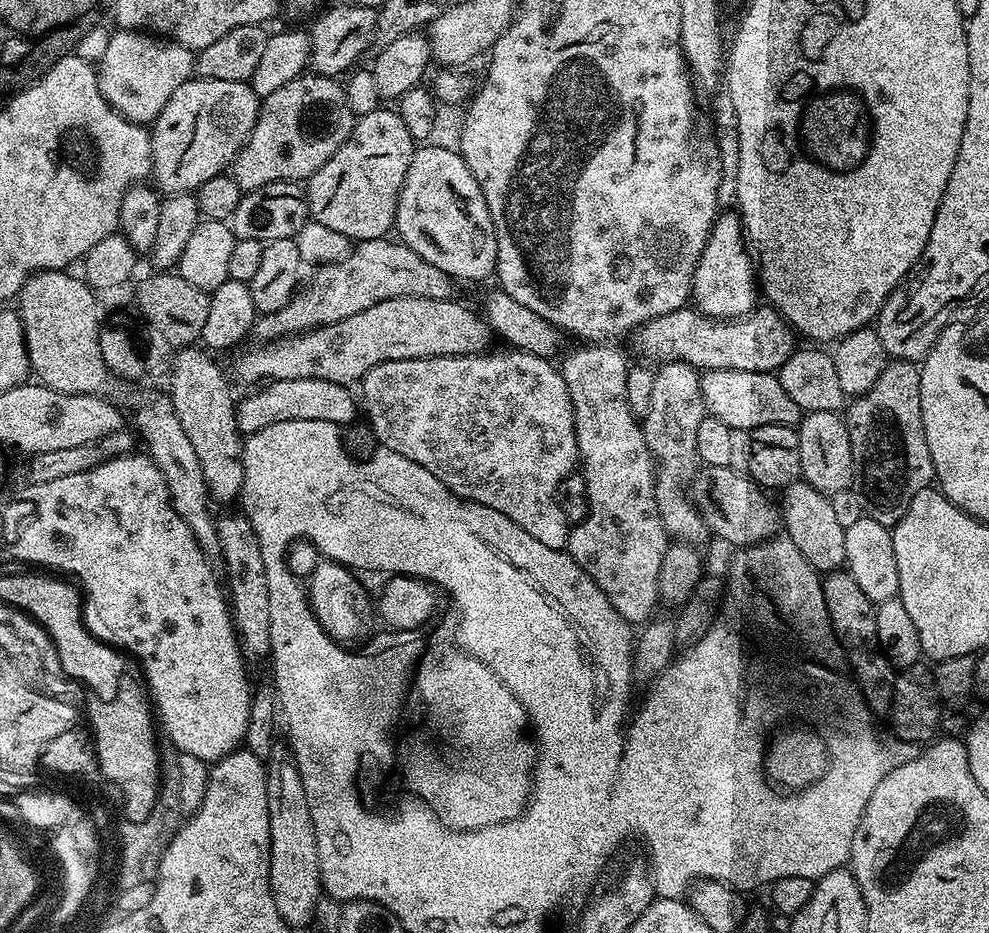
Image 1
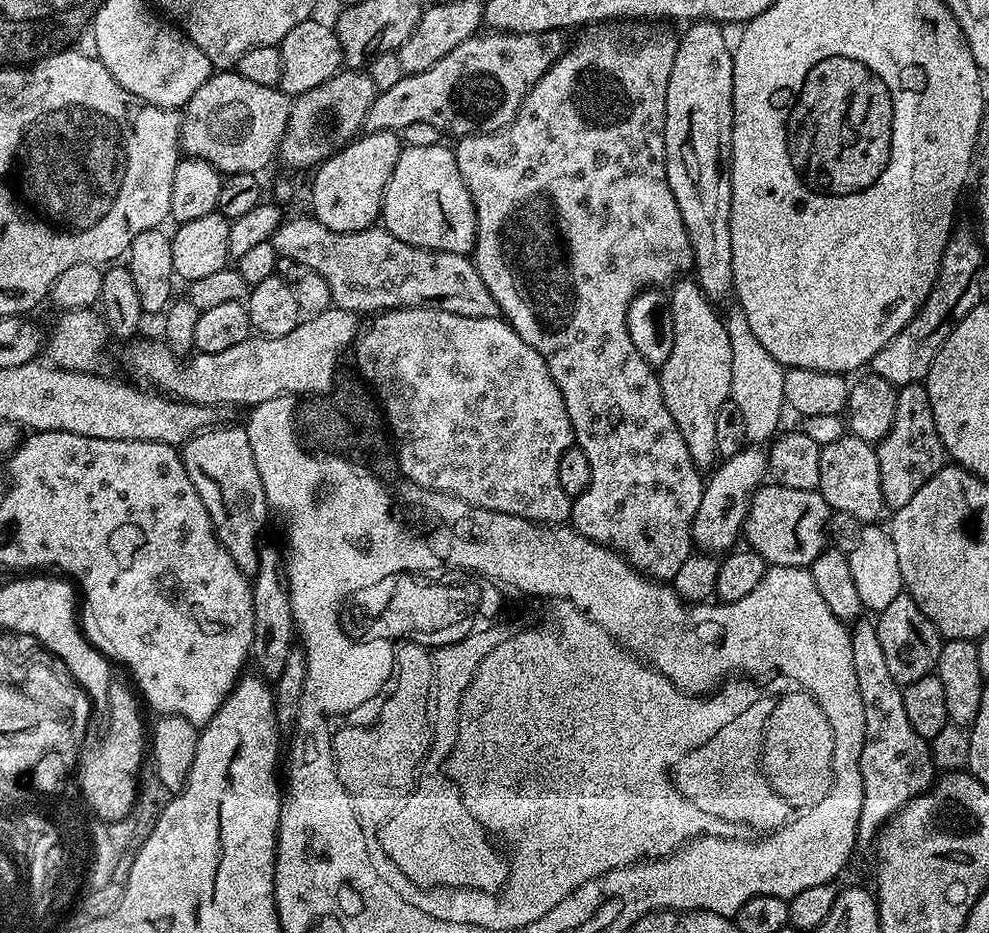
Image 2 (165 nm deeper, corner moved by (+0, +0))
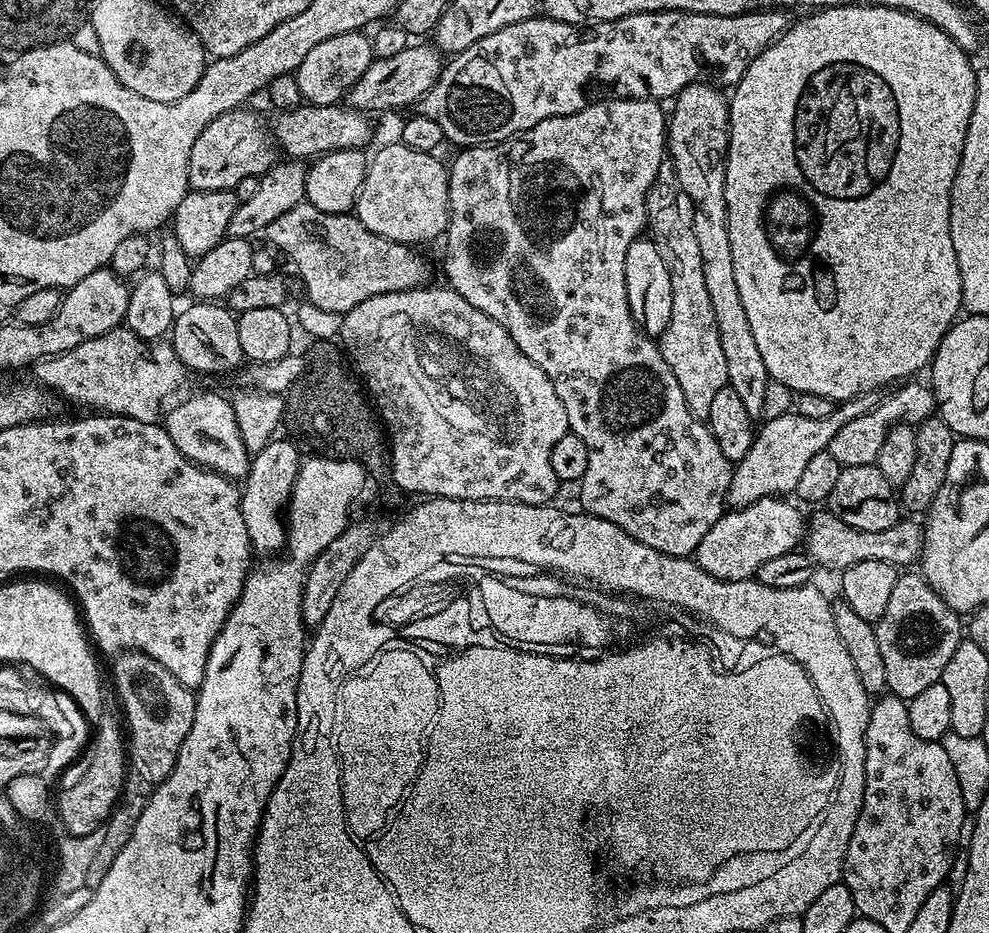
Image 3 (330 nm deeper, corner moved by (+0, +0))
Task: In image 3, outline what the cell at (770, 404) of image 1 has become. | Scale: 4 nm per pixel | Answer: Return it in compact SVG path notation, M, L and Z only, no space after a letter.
M908 380L899 385L896 393L886 396L872 412L866 413L851 422L846 422L838 434L830 440L827 448L829 454L841 467L862 466L873 464L876 461L882 442L889 429L895 423L919 424L928 419L935 411L935 400L929 385L924 385L919 380Z

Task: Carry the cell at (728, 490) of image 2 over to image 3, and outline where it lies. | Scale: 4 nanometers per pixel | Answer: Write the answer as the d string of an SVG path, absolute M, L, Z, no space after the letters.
M875 390L863 392L861 396L855 396L849 400L837 403L827 418L806 418L801 416L799 412L791 410L780 417L765 419L762 423L764 425L761 428L759 425L752 437L750 450L746 450L746 458L735 461L732 477L730 478L730 486L728 487L727 503L733 509L742 509L750 506L752 503L757 503L759 499L766 499L768 497L784 498L789 494L795 493L798 486L798 478L802 478L803 470L810 463L810 458L814 458L814 454L827 450L830 446L830 440L834 438L834 434L838 434L846 422L851 422L854 418L859 418L868 412L872 412L881 400L881 393Z

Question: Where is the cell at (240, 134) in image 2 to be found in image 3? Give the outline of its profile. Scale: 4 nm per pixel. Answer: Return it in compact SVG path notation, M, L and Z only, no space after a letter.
M301 103L298 108L281 111L274 120L274 135L288 158L319 158L328 152L350 150L351 148L367 149L372 140L372 124L365 113L357 108L340 104L309 104Z

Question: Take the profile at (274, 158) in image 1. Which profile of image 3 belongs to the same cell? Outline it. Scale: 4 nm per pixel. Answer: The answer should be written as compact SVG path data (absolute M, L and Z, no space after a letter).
M428 42L413 43L402 54L394 54L391 58L373 59L372 64L354 82L346 97L347 107L357 108L359 112L392 112L395 108L404 108L407 104L415 105L428 93L430 86L438 82L442 67L442 53L439 48Z

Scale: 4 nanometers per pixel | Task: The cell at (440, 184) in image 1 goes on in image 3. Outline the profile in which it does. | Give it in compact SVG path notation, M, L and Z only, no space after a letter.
M399 142L371 153L362 190L356 195L354 214L374 234L399 244L420 246L423 240L439 241L448 231L449 169L431 152L410 150Z

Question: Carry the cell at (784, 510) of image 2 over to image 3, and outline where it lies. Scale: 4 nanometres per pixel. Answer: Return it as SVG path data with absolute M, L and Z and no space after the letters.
M816 510L812 518L806 524L806 555L813 565L821 564L824 568L836 568L835 570L843 570L854 566L858 562L866 562L867 560L877 560L878 562L890 562L897 566L903 564L915 565L919 561L920 553L924 550L924 534L919 523L908 520L912 518L902 518L894 526L890 526L890 530L878 530L877 532L867 532L866 530L854 530L852 526L846 526L846 522L842 522L842 518L838 518L834 513L827 510Z

